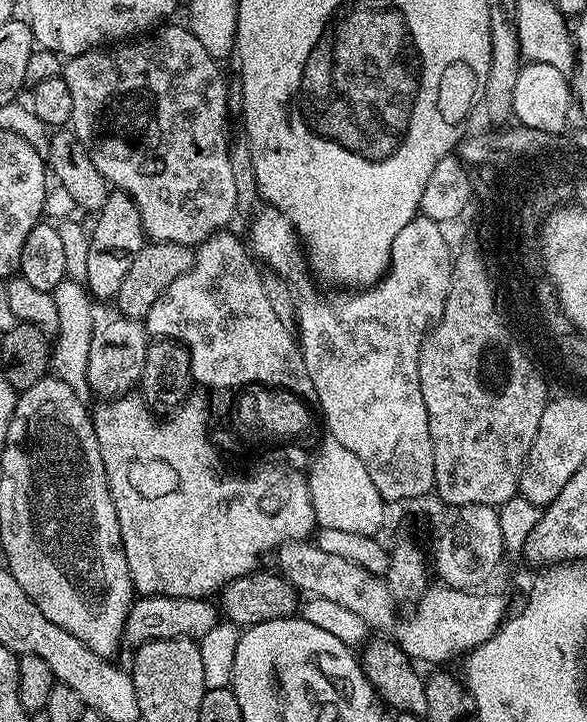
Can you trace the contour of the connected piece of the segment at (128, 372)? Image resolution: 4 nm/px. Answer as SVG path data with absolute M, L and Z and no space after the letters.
M115 319L109 324L101 323L93 331L90 362L86 366L89 389L93 393L96 391L105 401L129 395L139 385L142 366L146 366L146 350L150 343L148 329L140 320Z

